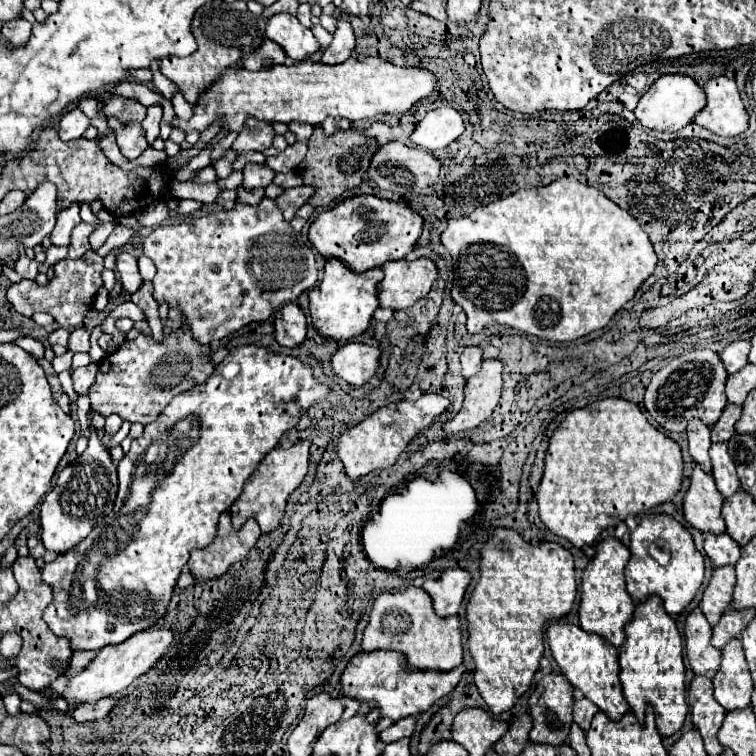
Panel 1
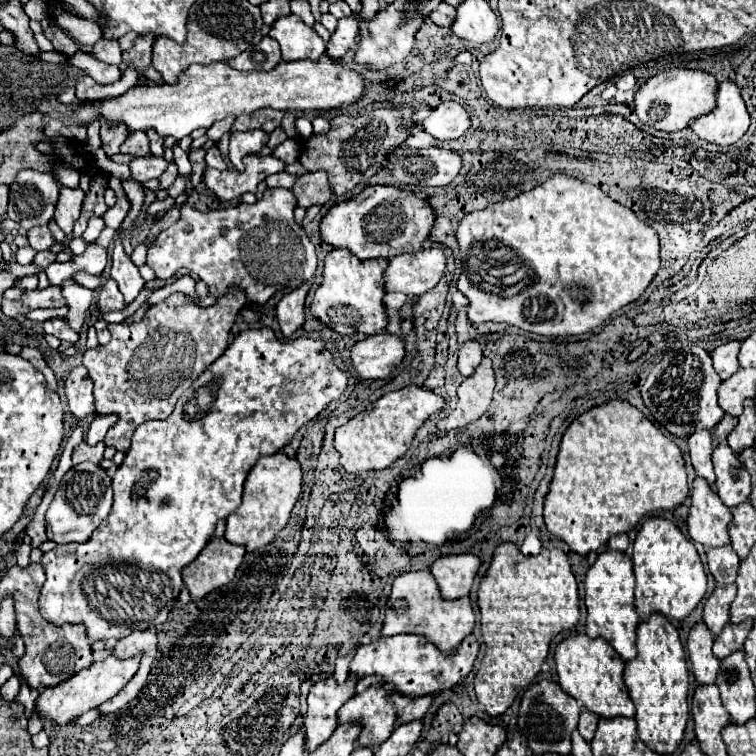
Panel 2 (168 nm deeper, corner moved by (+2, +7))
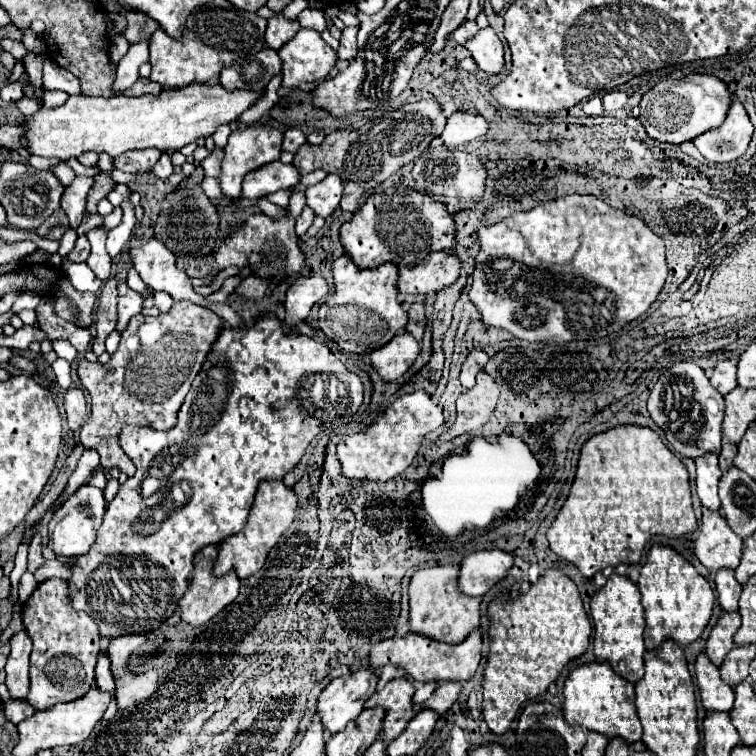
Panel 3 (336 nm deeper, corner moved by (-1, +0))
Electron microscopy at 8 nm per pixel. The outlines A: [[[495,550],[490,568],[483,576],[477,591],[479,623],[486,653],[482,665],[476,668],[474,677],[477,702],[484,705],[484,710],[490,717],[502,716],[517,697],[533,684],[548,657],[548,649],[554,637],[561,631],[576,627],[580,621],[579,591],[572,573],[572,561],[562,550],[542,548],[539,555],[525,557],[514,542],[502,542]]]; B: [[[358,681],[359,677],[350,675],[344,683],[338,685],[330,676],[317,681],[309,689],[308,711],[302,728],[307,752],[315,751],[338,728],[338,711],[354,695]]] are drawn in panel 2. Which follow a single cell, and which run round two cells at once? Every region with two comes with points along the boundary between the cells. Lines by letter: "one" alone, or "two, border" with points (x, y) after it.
A: one
B: one

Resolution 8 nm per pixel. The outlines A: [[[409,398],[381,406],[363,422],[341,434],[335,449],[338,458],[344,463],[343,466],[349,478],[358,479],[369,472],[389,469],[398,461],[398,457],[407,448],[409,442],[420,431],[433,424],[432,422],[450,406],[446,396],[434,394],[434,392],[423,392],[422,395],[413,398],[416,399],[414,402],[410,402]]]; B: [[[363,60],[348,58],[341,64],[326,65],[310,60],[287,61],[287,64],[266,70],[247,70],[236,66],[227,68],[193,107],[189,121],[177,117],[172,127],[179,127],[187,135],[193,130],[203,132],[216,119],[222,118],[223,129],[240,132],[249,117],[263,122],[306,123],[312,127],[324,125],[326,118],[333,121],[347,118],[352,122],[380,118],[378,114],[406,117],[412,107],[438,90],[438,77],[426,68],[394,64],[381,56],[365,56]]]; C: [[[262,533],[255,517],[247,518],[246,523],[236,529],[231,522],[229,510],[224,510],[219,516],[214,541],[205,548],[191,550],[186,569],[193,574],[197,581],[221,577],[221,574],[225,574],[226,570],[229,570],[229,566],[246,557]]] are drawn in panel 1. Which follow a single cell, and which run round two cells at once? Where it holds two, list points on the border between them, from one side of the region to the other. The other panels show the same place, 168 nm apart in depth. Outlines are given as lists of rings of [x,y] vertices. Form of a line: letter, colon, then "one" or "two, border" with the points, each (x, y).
A: one
B: one
C: one

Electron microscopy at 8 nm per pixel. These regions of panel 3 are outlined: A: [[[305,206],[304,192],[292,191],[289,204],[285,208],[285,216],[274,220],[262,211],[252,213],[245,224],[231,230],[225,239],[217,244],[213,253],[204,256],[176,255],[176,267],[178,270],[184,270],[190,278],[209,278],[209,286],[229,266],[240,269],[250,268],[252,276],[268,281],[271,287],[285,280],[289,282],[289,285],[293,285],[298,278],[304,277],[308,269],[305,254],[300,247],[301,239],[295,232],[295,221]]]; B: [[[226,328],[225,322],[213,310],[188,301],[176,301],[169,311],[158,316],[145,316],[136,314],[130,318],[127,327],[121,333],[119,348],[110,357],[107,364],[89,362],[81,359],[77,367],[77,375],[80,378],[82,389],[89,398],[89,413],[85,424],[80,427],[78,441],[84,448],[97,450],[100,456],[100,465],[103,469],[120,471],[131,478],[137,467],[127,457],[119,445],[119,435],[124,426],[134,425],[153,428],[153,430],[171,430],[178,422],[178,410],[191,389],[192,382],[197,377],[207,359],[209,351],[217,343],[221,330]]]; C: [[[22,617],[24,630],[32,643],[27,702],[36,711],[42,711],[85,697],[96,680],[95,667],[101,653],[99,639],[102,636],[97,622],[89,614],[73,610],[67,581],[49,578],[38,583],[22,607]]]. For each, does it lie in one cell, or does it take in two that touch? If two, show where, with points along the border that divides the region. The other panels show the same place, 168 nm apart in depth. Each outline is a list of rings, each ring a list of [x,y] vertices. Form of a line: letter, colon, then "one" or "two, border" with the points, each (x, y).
A: one
B: one
C: one

